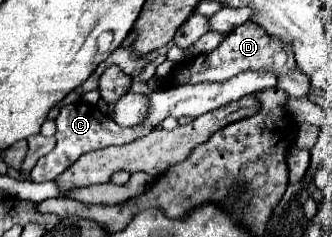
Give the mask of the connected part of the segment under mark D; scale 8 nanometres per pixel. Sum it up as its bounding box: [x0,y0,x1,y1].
[168,21,310,97]

